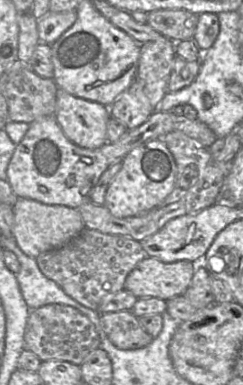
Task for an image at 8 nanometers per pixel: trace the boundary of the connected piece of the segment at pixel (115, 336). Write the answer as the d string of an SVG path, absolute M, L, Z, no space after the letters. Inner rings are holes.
M131 310L104 313L100 320L107 337L119 349L140 349L153 340Z

